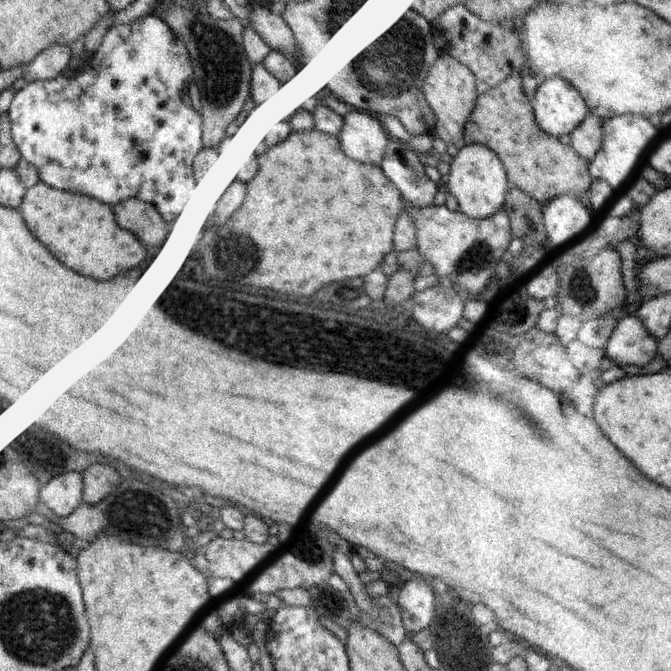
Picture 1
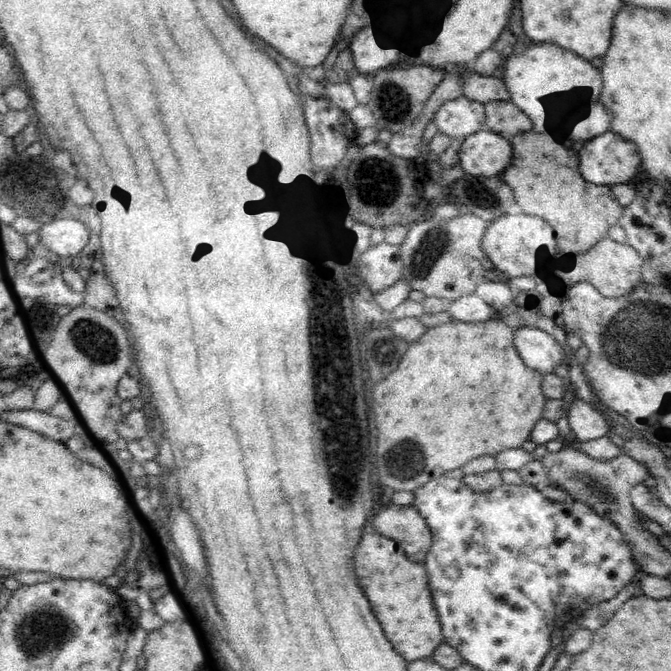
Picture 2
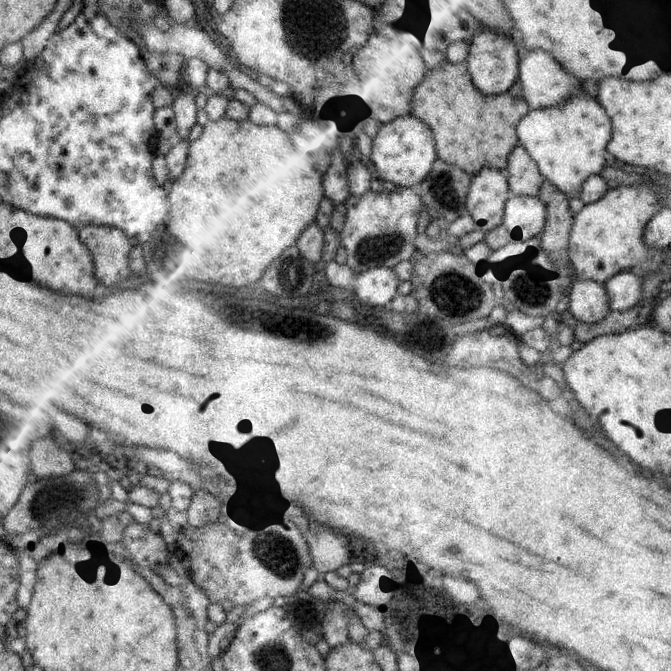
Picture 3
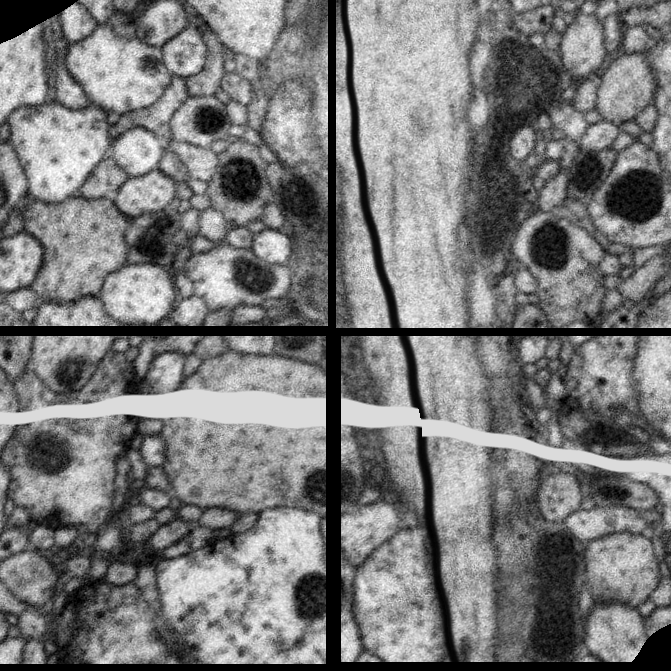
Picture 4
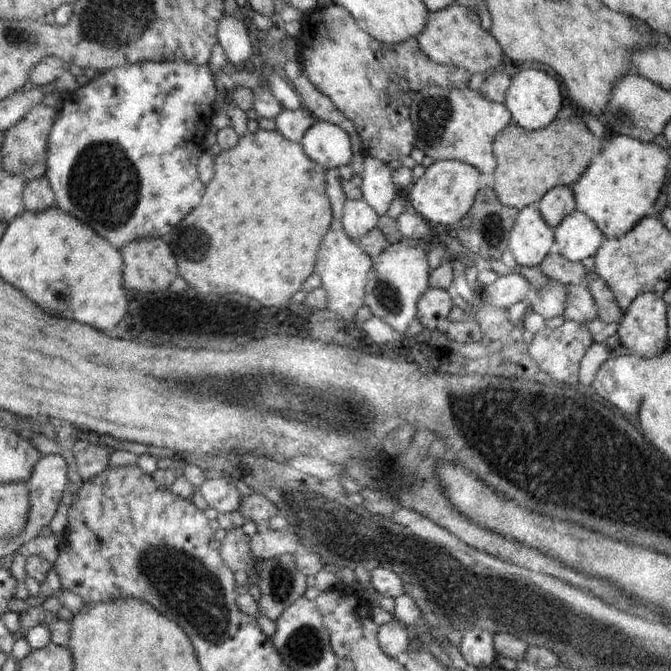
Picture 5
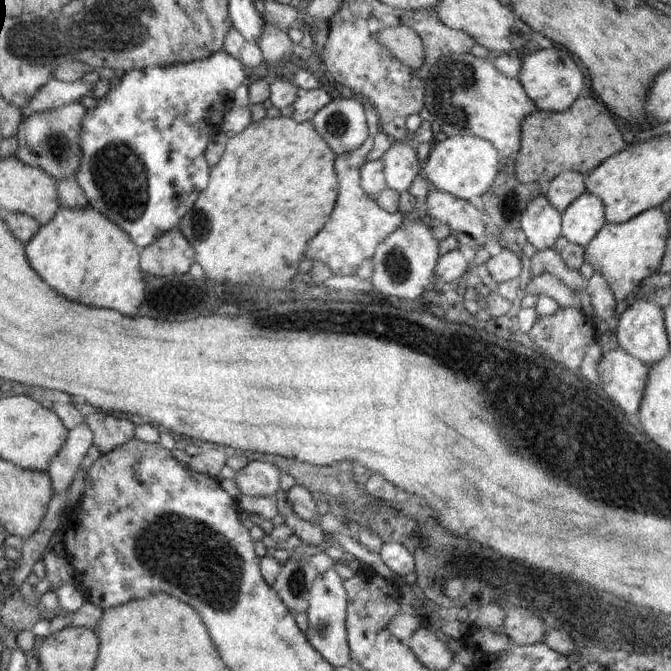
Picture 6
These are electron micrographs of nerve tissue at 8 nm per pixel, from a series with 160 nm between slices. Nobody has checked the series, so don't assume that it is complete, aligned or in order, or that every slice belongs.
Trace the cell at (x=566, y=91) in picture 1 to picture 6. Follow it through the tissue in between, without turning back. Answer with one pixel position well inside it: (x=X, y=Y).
(x=553, y=80)

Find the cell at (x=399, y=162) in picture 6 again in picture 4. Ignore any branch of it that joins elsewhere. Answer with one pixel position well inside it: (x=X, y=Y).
(x=165, y=374)

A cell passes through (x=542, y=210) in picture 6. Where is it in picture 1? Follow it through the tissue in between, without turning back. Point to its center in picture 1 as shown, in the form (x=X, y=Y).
(x=567, y=222)

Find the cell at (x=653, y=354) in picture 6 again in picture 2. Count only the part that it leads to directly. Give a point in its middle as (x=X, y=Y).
(x=373, y=50)

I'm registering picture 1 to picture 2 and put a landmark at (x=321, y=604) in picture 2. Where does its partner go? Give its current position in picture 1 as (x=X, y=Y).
(x=58, y=306)

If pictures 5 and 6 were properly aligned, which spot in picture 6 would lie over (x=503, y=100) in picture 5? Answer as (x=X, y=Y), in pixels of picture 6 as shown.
(x=522, y=74)

